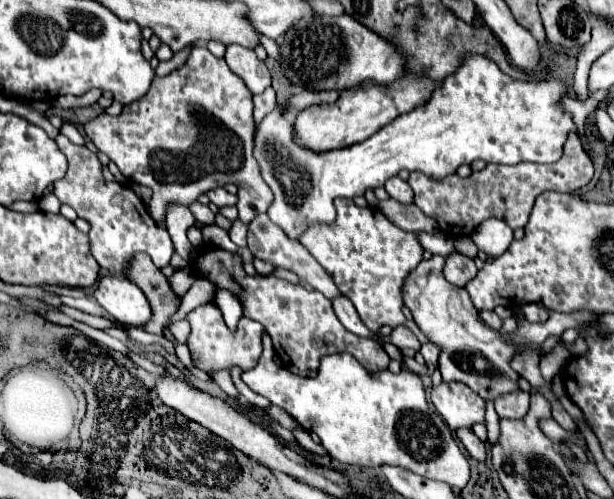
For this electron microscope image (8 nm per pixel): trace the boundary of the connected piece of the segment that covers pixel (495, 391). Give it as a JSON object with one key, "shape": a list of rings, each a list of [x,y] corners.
{"shape":[[[443,256],[423,260],[407,278],[405,288],[405,306],[411,310],[417,326],[423,330],[429,342],[441,350],[437,366],[443,382],[461,382],[477,392],[483,400],[495,400],[503,394],[519,390],[521,376],[511,368],[511,360],[527,348],[523,344],[509,344],[501,340],[499,332],[493,332],[491,326],[483,324],[467,290],[457,288],[443,278],[443,266]]]}

